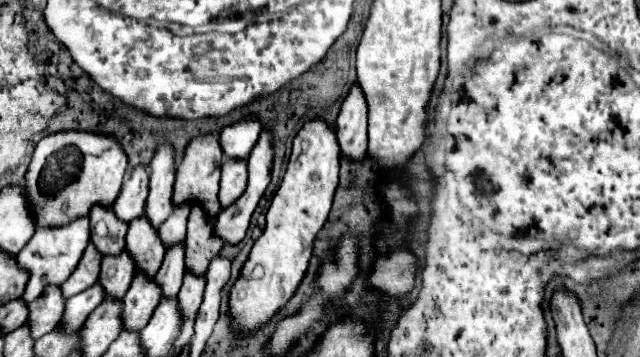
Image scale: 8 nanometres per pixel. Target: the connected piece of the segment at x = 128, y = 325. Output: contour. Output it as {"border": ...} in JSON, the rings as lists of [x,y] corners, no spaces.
{"border":[[[134,275],[130,289],[124,295],[124,329],[140,331],[152,311],[160,303],[160,287],[156,287],[154,279],[144,279],[144,275]]]}

